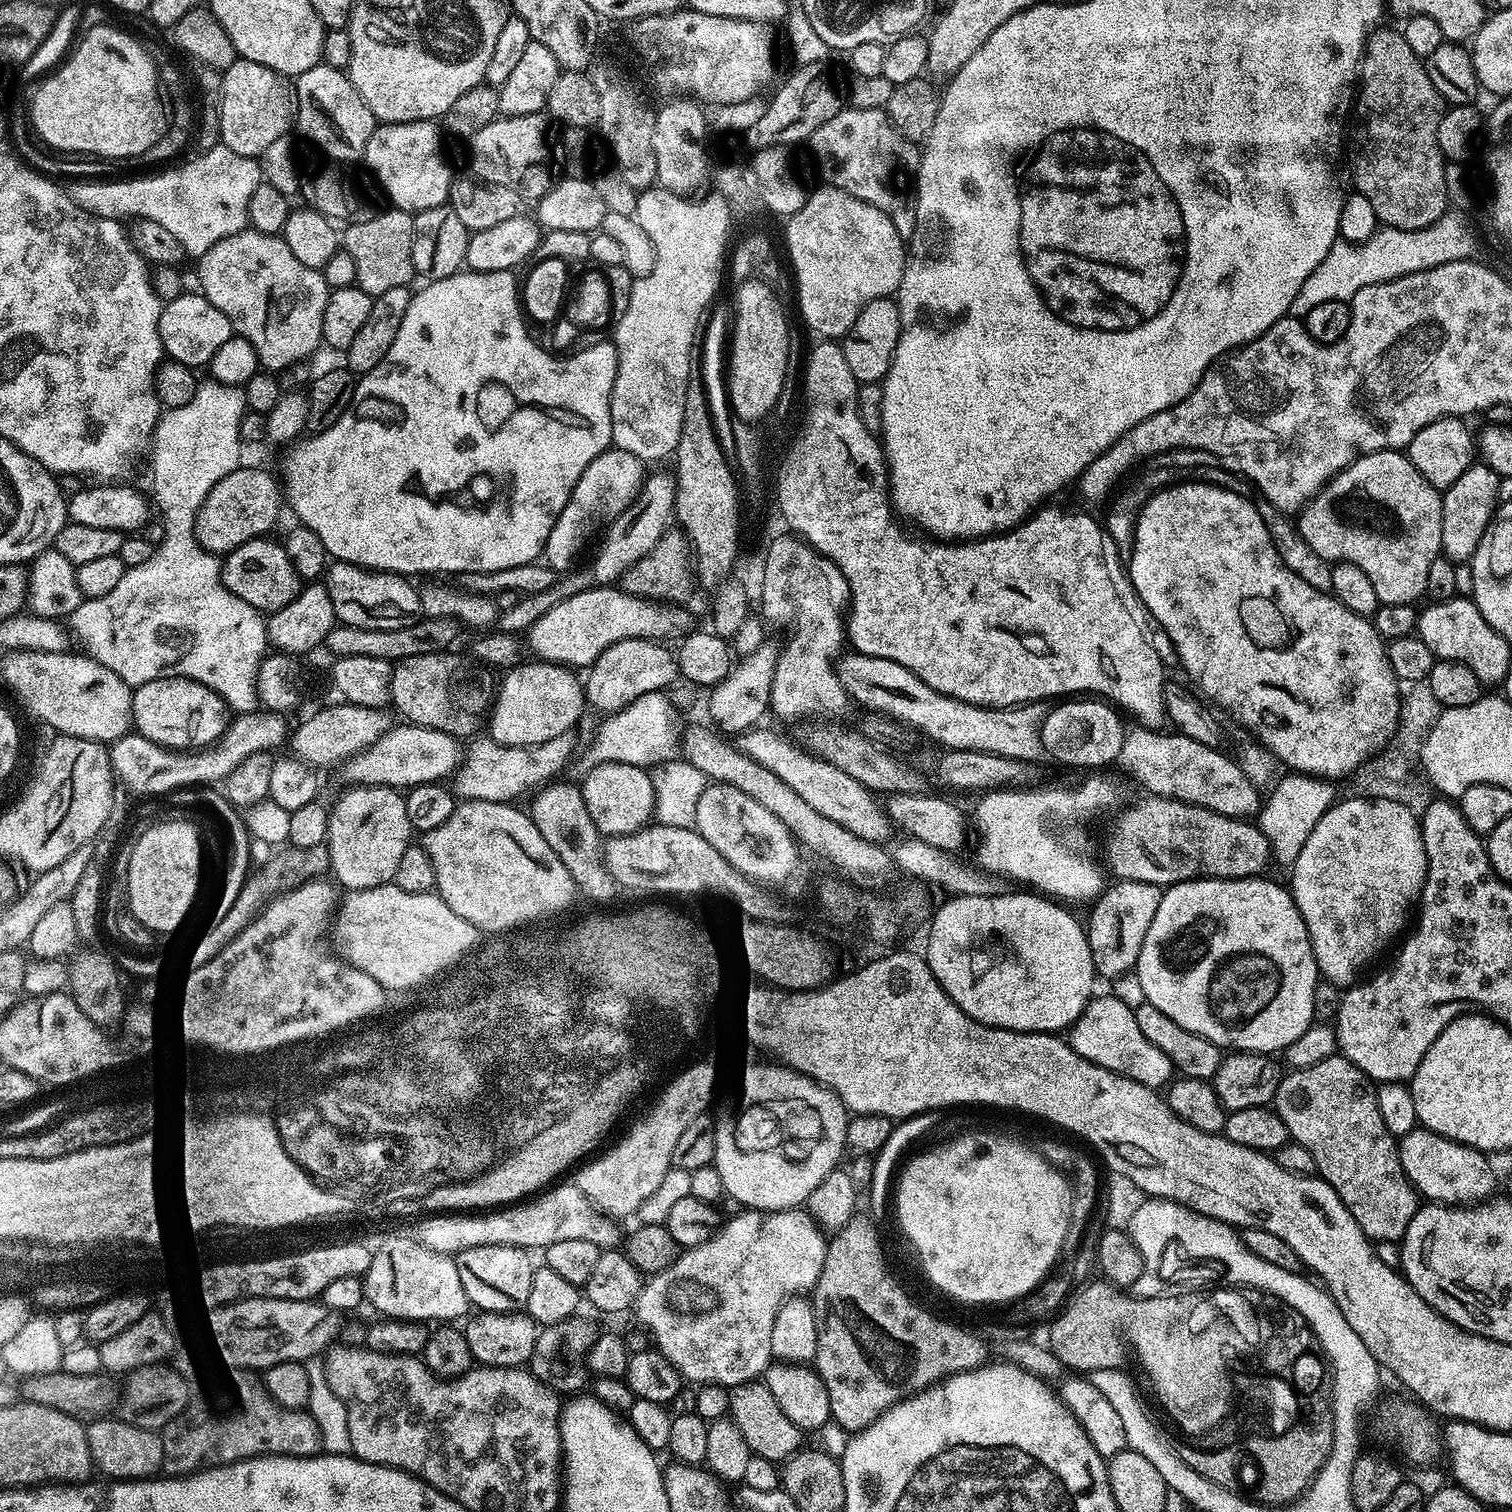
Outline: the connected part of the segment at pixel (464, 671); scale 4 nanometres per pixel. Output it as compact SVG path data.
M447 650L395 661L391 707L396 707L409 724L444 730L457 738L475 737L479 733L476 731L489 723L498 695L498 680L492 677L489 665L472 660L459 656L456 650Z

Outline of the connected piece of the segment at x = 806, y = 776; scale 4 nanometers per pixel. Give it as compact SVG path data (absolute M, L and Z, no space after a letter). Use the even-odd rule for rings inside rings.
M757 727L739 737L738 747L741 752L761 763L767 770L773 771L787 786L803 798L814 810L826 818L835 819L846 830L853 831L862 839L883 845L892 836L894 823L888 815L885 805L879 804L877 797L862 782L850 778L846 770L838 770L821 756L814 756L799 743L791 744L784 736L771 732L768 728Z

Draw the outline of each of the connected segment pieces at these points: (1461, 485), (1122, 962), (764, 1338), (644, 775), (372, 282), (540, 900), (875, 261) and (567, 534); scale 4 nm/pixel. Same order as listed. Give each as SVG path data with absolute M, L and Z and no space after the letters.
M1474 462L1443 493L1442 502L1442 546L1441 553L1453 564L1471 561L1472 555L1478 550L1478 542L1482 542L1482 534L1486 534L1498 507L1499 482L1501 477L1481 462Z
M1117 879L1095 897L1096 906L1086 919L1088 945L1092 951L1092 961L1096 967L1097 977L1115 978L1131 973L1138 962L1142 942L1146 942L1146 930L1158 914L1158 902L1162 902L1164 893L1161 885L1150 882L1134 882Z
M759 1210L741 1211L741 1216L736 1216L732 1221L725 1223L718 1234L714 1235L702 1245L689 1247L681 1251L675 1263L661 1272L653 1275L650 1282L645 1283L640 1293L639 1300L634 1305L634 1312L640 1315L640 1320L652 1331L655 1347L684 1377L685 1381L696 1386L721 1384L735 1386L744 1384L747 1380L755 1380L763 1377L769 1364L773 1363L774 1357L771 1350L771 1331L774 1329L776 1315L783 1309L785 1301L797 1294L804 1294L809 1291L813 1283L813 1273L808 1273L808 1216L804 1210L789 1210L787 1212L761 1212Z
M598 764L589 767L588 777L582 781L586 809L597 830L605 837L636 833L653 819L656 811L655 790L647 771L633 764Z
M389 207L388 212L377 211L368 220L348 224L342 232L342 248L354 258L356 284L373 298L394 290L394 286L409 287L412 276L417 275L412 261L412 239L414 238L413 213Z
M485 800L461 801L454 810L454 814L446 822L441 826L436 826L434 830L423 833L422 836L422 847L426 850L430 862L434 862L435 891L446 902L446 906L450 906L450 910L454 910L460 915L469 915L472 918L482 920L495 934L504 934L509 930L519 929L529 922L539 921L536 920L539 916L548 916L551 912L560 912L571 902L572 896L577 895L576 884L570 878L570 870L566 870L566 866L562 866L562 858L558 858L558 854L554 854L554 850L550 850L550 845L546 842L546 838L542 838L542 834L538 832L538 828L536 828L529 813L524 810L521 811L516 806L505 801L498 803L486 802Z
M831 186L816 188L807 193L802 210L787 217L788 256L796 271L796 292L800 295L800 316L820 338L842 338L854 326L854 318L870 302L883 296L891 297L902 282L906 263L905 237L894 230L894 222L878 206L846 194Z
M615 446L607 448L578 478L574 490L570 494L570 502L558 514L558 522L554 530L550 530L550 538L544 543L543 559L547 565L559 574L569 571L568 556L576 556L588 544L588 539L601 530L608 528L612 521L631 506L640 495L641 485L646 479L645 461L638 459L634 454Z

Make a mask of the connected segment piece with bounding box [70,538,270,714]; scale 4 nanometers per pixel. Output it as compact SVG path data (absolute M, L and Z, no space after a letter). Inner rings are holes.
M164 538L153 551L152 556L146 558L146 562L142 562L142 566L134 566L122 574L122 582L118 582L118 586L114 586L114 590L110 590L110 594L102 594L102 598L93 600L81 599L78 610L74 610L70 617L71 631L75 633L79 641L81 639L84 642L83 651L87 655L102 662L102 666L114 670L114 674L118 674L118 678L122 678L122 682L126 682L130 686L154 682L158 678L185 676L194 682L202 682L206 686L210 686L210 690L217 692L228 703L228 707L233 713L257 711L260 696L256 693L256 679L260 663L270 648L266 635L266 620L258 609L250 606L250 602L242 602L242 598L238 598L224 585L224 580L220 576L221 567L221 561L213 553L205 552L196 539Z

